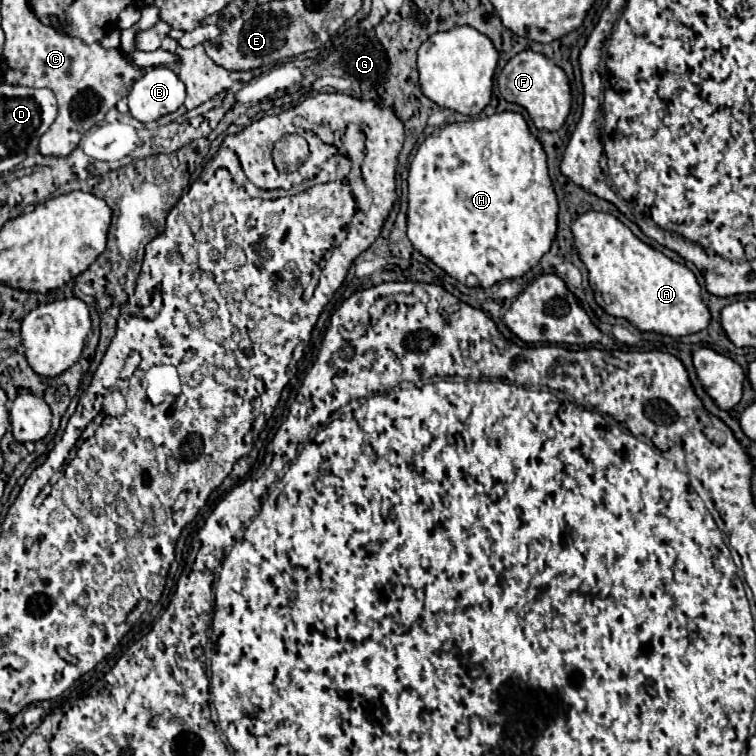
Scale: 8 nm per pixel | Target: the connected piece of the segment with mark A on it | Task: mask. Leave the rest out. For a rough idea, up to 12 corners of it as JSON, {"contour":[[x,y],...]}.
{"contour":[[613,215],[573,221],[595,301],[639,331],[697,333],[693,271]]}

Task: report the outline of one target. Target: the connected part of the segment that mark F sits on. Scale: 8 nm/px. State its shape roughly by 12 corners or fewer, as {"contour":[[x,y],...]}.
{"contour":[[521,51],[499,91],[557,131],[571,109],[569,79],[553,61]]}

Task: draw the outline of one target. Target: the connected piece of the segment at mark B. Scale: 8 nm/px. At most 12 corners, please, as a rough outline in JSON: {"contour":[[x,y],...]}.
{"contour":[[169,67],[135,81],[129,113],[151,123],[177,111],[185,83]]}

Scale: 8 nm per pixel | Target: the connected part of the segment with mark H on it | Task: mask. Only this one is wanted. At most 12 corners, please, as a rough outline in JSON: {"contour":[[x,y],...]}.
{"contour":[[523,115],[409,165],[407,237],[459,283],[523,277],[559,203]]}

